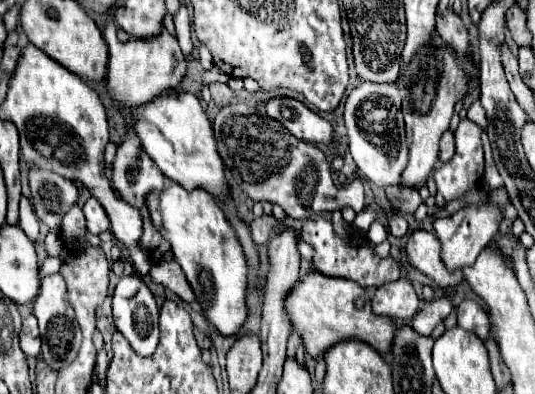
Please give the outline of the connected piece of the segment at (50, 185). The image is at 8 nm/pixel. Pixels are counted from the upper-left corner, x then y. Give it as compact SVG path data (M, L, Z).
M32 167L30 189L38 219L50 229L60 229L62 217L78 201L78 189L74 187L74 181L46 169Z

